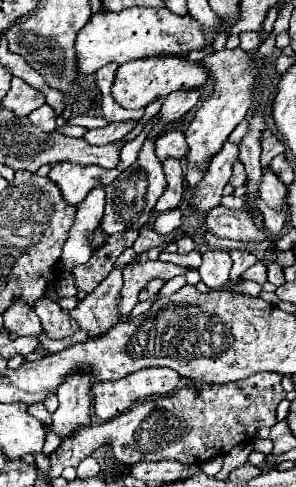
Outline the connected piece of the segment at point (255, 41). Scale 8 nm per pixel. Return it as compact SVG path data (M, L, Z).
M244 32L239 35L240 45L243 50L253 52L260 45L260 39L256 32Z

